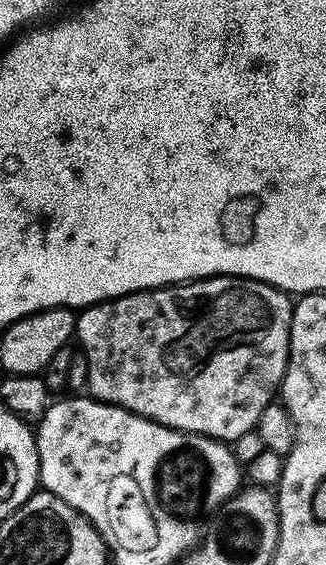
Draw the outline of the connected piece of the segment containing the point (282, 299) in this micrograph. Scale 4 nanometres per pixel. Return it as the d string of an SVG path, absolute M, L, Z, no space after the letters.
M211 275L207 279L194 279L180 285L155 287L148 291L133 291L130 295L121 295L118 299L104 299L102 303L93 303L77 315L76 342L81 342L80 350L87 357L89 381L87 391L100 403L110 403L127 409L144 419L155 421L164 427L176 431L186 431L192 435L206 435L212 439L232 441L243 437L243 433L256 428L259 417L267 405L274 402L280 392L281 382L289 364L289 338L293 320L294 300L278 287L258 279L245 279L242 275Z

